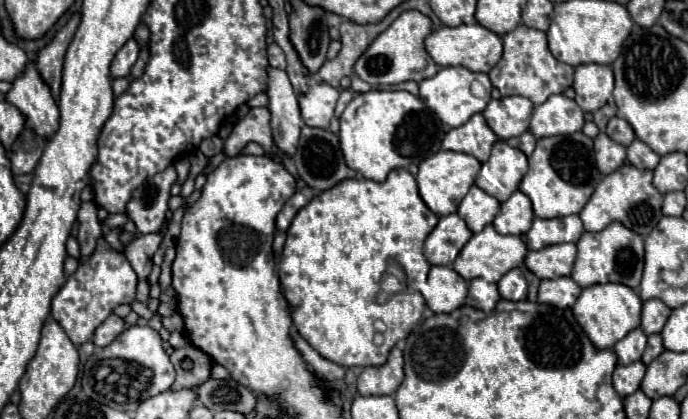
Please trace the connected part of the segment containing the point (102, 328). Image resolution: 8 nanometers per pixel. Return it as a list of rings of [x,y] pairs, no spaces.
[[[111,313],[111,315],[97,327],[97,331],[95,331],[95,335],[93,335],[93,343],[95,343],[97,347],[107,347],[117,335],[123,333],[123,329],[125,329],[125,321],[123,321],[119,315]]]

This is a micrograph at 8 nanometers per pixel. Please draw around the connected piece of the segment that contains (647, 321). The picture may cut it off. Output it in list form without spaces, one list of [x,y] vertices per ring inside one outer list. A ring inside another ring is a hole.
[[[647,299],[643,301],[643,311],[641,311],[641,329],[645,335],[661,333],[671,309],[661,301],[661,299]]]

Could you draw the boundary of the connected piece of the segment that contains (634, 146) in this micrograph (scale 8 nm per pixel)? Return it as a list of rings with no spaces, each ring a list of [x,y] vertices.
[[[635,139],[629,147],[627,147],[627,161],[633,165],[633,167],[639,167],[639,169],[655,169],[657,163],[659,163],[659,155],[655,151],[651,151],[643,141]]]

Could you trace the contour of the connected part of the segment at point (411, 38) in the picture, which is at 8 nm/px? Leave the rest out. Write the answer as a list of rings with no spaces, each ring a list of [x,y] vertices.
[[[405,11],[401,13],[389,27],[387,31],[383,31],[373,43],[371,47],[367,47],[367,51],[355,61],[355,73],[371,83],[371,85],[397,85],[403,81],[423,81],[433,77],[439,67],[437,63],[429,57],[429,53],[425,51],[425,37],[431,33],[431,21],[429,17],[425,17],[421,11]]]

